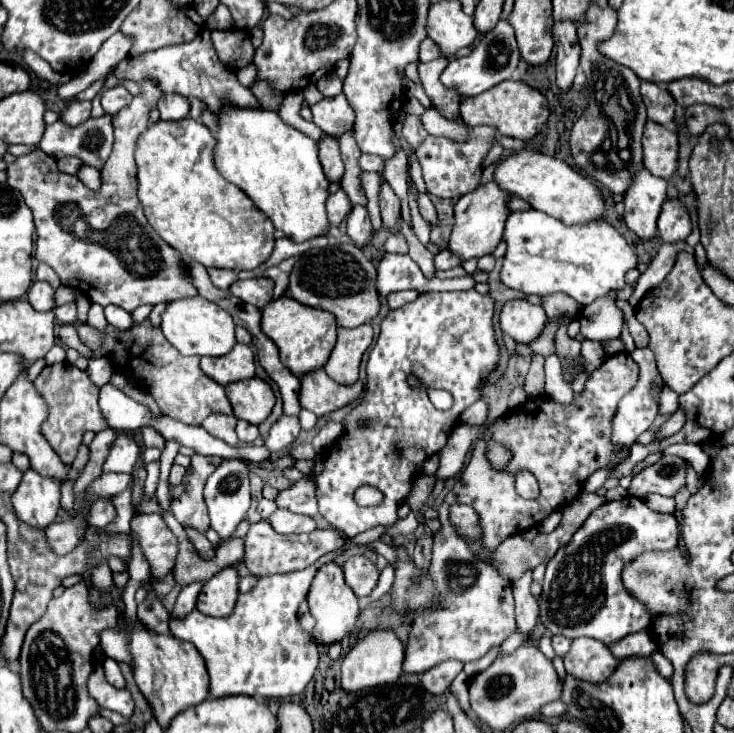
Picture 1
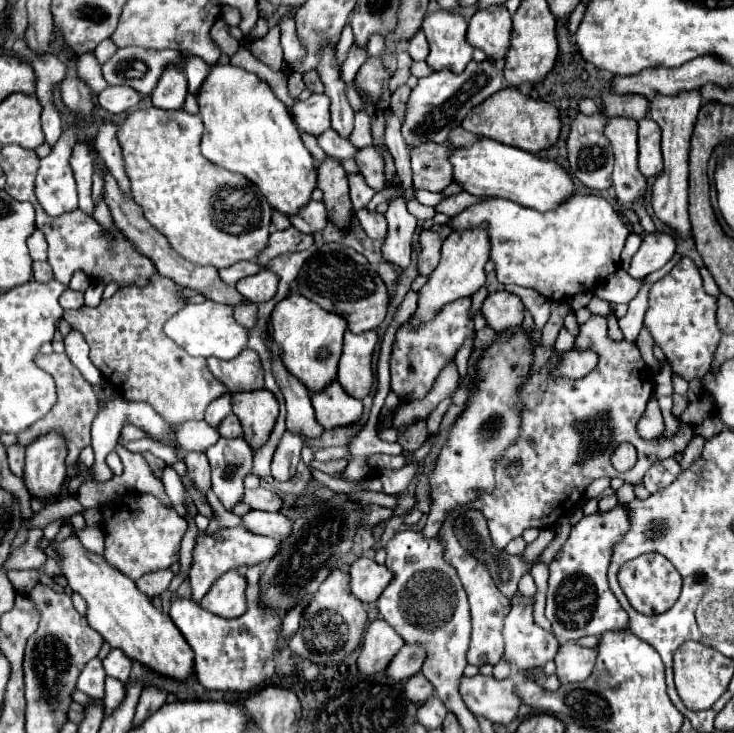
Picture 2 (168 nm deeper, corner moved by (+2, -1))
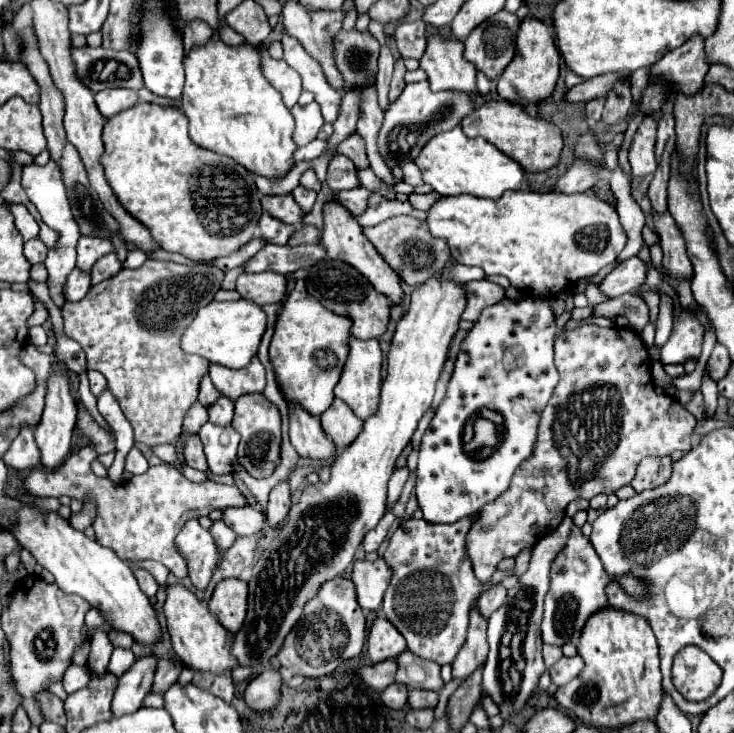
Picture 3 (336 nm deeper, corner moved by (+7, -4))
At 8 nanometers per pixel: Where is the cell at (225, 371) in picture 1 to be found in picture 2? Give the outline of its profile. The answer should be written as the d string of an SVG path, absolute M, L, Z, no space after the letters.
M244 349L236 359L230 361L210 357L208 369L226 385L230 393L256 391L264 387L264 369L260 357L252 349Z

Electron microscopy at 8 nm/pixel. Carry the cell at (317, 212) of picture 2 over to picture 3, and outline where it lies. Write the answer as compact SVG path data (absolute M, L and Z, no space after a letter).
M291 194L285 196L261 196L263 208L273 218L279 218L285 224L301 224L305 218L305 212L299 208L299 204L293 200Z

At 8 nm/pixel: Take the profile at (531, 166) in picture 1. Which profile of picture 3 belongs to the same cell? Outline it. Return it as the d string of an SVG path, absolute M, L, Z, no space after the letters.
M461 126L453 128L453 132L443 132L441 136L435 136L435 140L429 140L415 162L423 172L423 180L443 196L471 194L477 198L499 200L509 190L531 190L531 184L525 178L525 170L521 168L521 164L517 164L513 158L509 158L483 138L467 138L461 132Z

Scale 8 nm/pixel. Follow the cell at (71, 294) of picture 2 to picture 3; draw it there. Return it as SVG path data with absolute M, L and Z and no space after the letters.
M73 270L67 278L67 284L63 288L65 300L67 302L79 302L85 298L89 290L89 272L81 272L81 270Z

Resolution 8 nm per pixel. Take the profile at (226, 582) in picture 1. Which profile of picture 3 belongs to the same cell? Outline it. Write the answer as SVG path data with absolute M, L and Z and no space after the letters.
M237 578L219 582L207 606L217 616L217 620L231 634L235 634L241 628L247 612L247 582Z

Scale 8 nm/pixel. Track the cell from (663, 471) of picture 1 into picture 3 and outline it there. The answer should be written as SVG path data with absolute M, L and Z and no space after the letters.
M665 456L665 458L645 458L637 466L637 474L635 474L631 486L635 488L635 492L657 488L657 486L661 486L669 480L671 470L673 470L671 466L673 466L673 460L669 456Z

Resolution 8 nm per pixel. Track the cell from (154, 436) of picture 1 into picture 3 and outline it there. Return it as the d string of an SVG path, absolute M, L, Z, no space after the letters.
M195 518L187 520L183 530L175 538L177 552L185 558L189 568L189 578L197 590L203 590L209 586L213 572L221 566L223 554L219 552L215 540L211 534L199 526Z

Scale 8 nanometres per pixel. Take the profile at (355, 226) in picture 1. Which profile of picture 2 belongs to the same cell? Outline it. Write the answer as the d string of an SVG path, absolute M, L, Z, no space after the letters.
M346 173L348 175L348 183L350 183L350 199L354 205L354 211L366 207L366 203L370 203L370 199L376 195L374 189L370 189L370 185L366 185L364 177L360 173Z

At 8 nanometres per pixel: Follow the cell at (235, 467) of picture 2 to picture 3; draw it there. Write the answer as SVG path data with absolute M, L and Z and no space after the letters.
M203 424L199 438L205 448L209 472L213 474L233 474L239 470L237 444L239 436L233 428L221 428L217 424Z

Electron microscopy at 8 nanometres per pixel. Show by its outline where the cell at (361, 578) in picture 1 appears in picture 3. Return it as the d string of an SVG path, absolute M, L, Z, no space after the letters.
M383 558L375 562L355 562L351 580L355 584L357 602L363 610L377 610L383 602L383 594L387 590L391 578L391 568L385 564Z

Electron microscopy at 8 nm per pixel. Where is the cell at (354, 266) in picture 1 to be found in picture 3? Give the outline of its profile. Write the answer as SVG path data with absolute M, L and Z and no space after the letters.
M331 258L319 260L311 268L307 268L303 276L305 276L305 288L315 300L319 300L331 312L353 320L351 336L359 340L367 340L367 338L379 338L387 330L389 298L379 294L373 288L373 284L365 276L361 276L361 272L355 270L351 264L341 260L331 260Z

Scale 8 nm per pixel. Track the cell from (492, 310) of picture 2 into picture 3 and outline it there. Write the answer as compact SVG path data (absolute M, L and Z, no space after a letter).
M489 280L467 282L465 288L467 288L467 308L461 318L469 320L469 322L477 322L485 308L495 306L507 298L505 290Z

